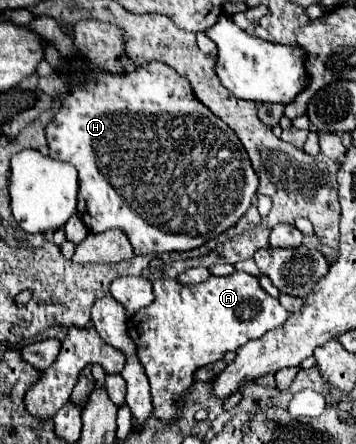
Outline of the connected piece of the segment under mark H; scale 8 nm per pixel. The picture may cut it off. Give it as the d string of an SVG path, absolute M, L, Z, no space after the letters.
M124 57L122 63L128 69L124 77L100 73L96 69L92 69L92 73L88 73L86 77L78 77L76 69L70 61L62 63L62 71L70 79L70 93L64 97L64 105L62 105L60 113L46 127L46 141L48 141L50 157L72 163L76 167L78 179L80 179L78 215L86 223L90 233L104 233L108 229L120 229L128 235L136 255L152 255L152 253L168 253L168 251L182 253L182 251L196 249L196 247L204 245L206 241L210 241L212 237L218 237L220 233L224 233L248 211L248 207L252 205L252 199L256 195L258 177L250 165L250 159L248 159L246 149L242 147L240 139L236 139L234 131L194 97L190 83L182 75L178 75L172 67L162 65L162 63L150 63L148 67L136 67L128 57Z

